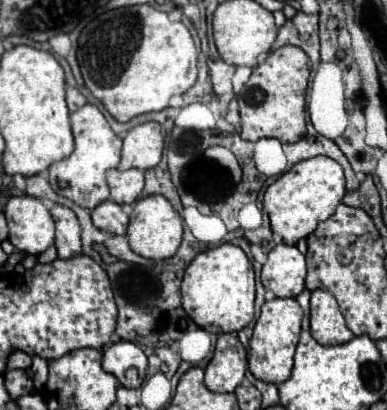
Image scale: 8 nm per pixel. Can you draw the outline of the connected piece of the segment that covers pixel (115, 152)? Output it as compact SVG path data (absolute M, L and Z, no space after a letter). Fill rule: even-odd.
M83 105L75 113L69 111L69 121L73 127L73 137L75 137L75 151L53 163L49 167L49 183L55 189L55 193L71 199L83 209L93 211L99 203L109 199L109 185L105 181L105 171L113 169L121 161L121 137L117 137L107 123L105 115L99 111L97 105Z

